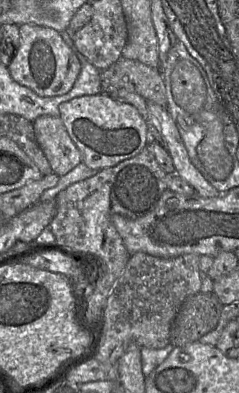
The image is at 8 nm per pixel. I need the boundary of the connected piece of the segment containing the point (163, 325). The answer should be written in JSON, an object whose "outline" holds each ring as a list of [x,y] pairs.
{"outline":[[[143,252],[131,255],[107,299],[103,332],[94,359],[116,365],[129,342],[136,342],[141,348],[165,348],[170,343],[171,326],[180,306],[189,296],[201,291],[199,257],[185,254],[163,259]]]}

